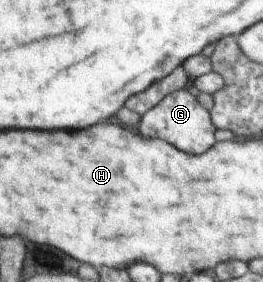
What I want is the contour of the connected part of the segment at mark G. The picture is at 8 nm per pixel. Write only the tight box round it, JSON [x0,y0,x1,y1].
[137,90,215,154]

